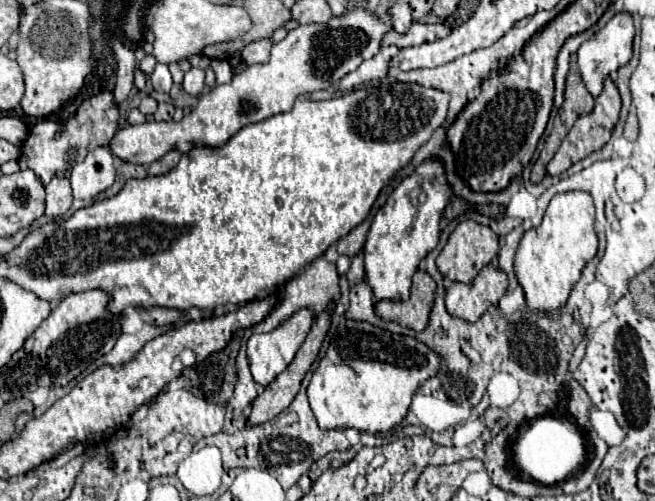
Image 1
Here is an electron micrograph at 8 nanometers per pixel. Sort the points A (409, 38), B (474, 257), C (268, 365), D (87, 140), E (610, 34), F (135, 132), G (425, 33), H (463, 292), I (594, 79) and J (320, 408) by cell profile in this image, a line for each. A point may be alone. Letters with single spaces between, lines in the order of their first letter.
A G
B
C
D
E I
F
H
J

